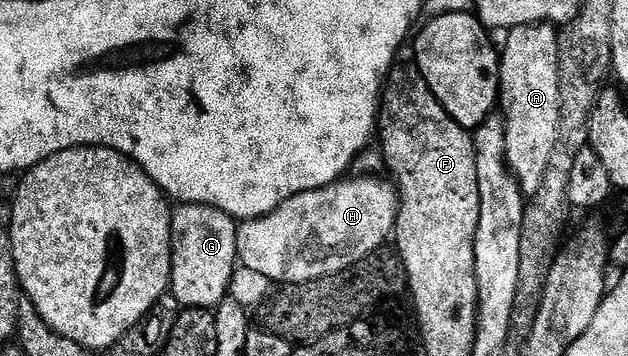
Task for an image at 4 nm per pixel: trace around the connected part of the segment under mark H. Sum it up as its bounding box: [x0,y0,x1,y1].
[236,176,400,285]

